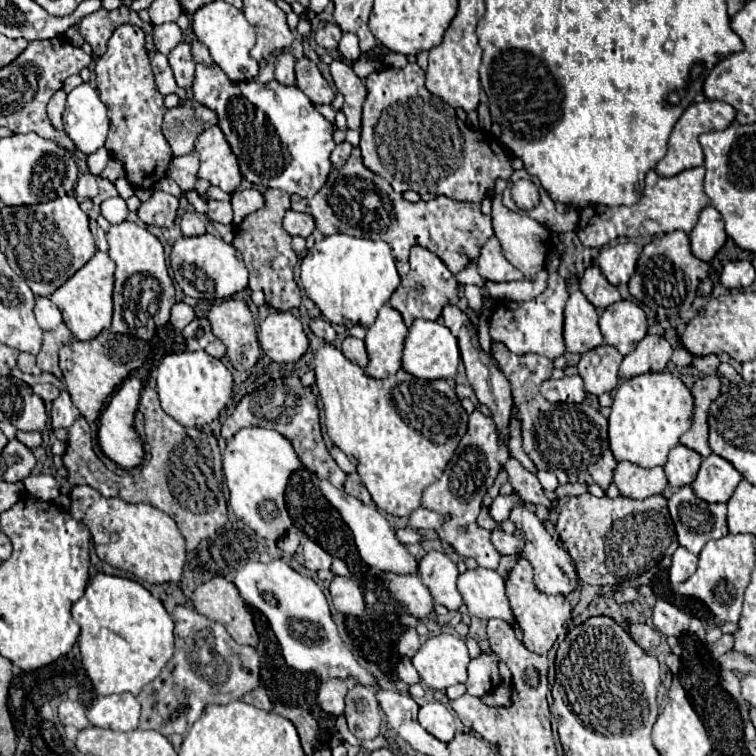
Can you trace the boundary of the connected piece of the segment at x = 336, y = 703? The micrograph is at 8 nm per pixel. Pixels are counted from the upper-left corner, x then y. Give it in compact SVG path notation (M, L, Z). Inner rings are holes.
M329 680L323 682L319 686L319 694L317 694L317 702L319 706L335 716L341 716L345 710L345 694L347 694L347 686L341 680Z

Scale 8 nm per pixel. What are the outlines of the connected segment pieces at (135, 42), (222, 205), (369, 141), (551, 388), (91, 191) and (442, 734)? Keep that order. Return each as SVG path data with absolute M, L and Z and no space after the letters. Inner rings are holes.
M129 24L119 26L109 40L107 52L99 58L95 72L99 96L101 102L107 106L111 120L111 130L105 148L113 154L113 158L123 162L127 178L133 186L151 188L157 180L165 176L173 154L165 136L161 134L161 120L167 108L153 80L143 30Z
M211 200L211 202L209 202L207 216L209 216L213 222L221 222L221 224L227 224L227 226L229 226L229 224L233 222L231 202L217 202L217 200Z
M407 64L405 68L387 68L373 72L365 78L367 100L363 106L363 124L361 124L361 154L363 164L375 174L383 176L395 192L415 190L419 194L443 194L459 202L481 202L485 196L493 196L495 180L509 180L513 174L513 160L507 150L485 132L463 134L459 128L459 118L455 108L437 98L425 88L425 74L419 64Z
M563 376L561 380L545 380L541 384L541 394L549 402L571 402L579 404L585 400L585 390L583 390L583 380L579 376Z
M83 174L83 176L79 176L77 186L75 186L75 194L77 194L79 198L95 198L95 196L99 194L95 176L93 176L93 174Z
M427 702L419 708L419 724L439 738L441 742L451 742L455 734L455 716L451 714L449 706L441 702Z

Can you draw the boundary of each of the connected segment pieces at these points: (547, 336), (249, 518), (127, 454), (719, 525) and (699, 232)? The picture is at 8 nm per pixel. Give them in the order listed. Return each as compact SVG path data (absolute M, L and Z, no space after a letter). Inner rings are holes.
M553 272L549 274L547 280L547 290L527 302L501 302L497 306L497 316L495 316L495 326L491 326L491 338L495 342L505 344L513 354L539 354L545 358L555 360L557 356L565 354L565 344L563 344L563 308L567 302L567 286L565 280Z
M259 426L243 428L225 446L223 474L231 492L229 504L235 516L265 540L281 538L291 526L291 518L285 512L283 492L289 474L297 468L303 468L303 464L297 458L293 446L275 430Z
M127 378L111 396L109 404L105 406L101 418L99 418L99 446L105 456L109 456L113 462L117 462L121 468L135 468L143 462L143 444L139 434L133 428L133 416L137 412L141 398L141 382L137 378Z
M689 486L673 492L667 502L675 524L677 540L691 554L699 554L705 542L727 536L725 504L709 504L697 498Z
M713 206L701 210L699 220L689 234L689 240L693 254L705 262L709 262L717 254L717 250L725 244L727 234L723 228L723 218Z

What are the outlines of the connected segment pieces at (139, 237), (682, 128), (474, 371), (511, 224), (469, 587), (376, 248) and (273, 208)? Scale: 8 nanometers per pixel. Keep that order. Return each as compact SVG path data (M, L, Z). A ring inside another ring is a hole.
M125 220L107 230L109 258L115 262L115 288L113 288L113 332L133 334L151 340L157 328L169 322L171 306L175 304L175 286L167 274L163 246L145 224Z
M703 100L699 104L691 104L683 116L677 120L677 124L673 126L673 132L669 136L669 148L665 158L655 166L655 172L661 174L661 178L669 178L675 176L683 170L695 168L703 164L703 150L699 146L699 134L703 132L715 132L715 130L725 130L731 122L735 120L735 110L725 104L725 102L717 102L717 100Z
M471 320L463 322L463 328L459 330L457 334L457 340L459 340L459 352L461 352L461 358L465 362L465 370L467 370L467 378L469 378L469 384L473 386L475 390L475 396L481 404L485 404L489 410L491 410L491 416L499 428L499 432L503 434L503 440L507 442L509 434L507 434L507 424L509 424L509 416L511 416L511 406L513 406L513 396L511 396L511 386L507 382L507 378L503 376L503 372L499 368L495 368L489 360L489 354L485 354L479 346L479 340L477 340L477 330L475 326L471 324Z
M495 198L493 200L493 212L491 212L491 218L493 218L493 230L495 230L495 236L499 238L501 242L501 250L505 254L505 258L517 266L527 280L531 280L543 266L545 266L545 256L549 252L547 248L547 242L549 242L549 230L539 224L537 220L525 216L525 214L517 214L509 208L503 206L501 198Z
M481 566L467 570L465 574L459 574L457 588L471 616L481 620L501 618L509 624L515 622L509 600L505 596L505 580L499 576L499 572Z
M333 234L317 240L301 260L301 286L305 294L315 302L325 320L347 328L355 324L369 328L375 322L379 308L387 304L397 290L399 282L401 278L387 242Z
M267 188L265 206L243 218L243 222L235 230L235 240L233 240L233 246L243 254L251 282L265 292L267 308L273 308L277 312L289 312L301 306L301 292L293 280L297 254L291 250L291 236L281 226L281 220L289 210L289 204L291 204L291 196L287 192Z

